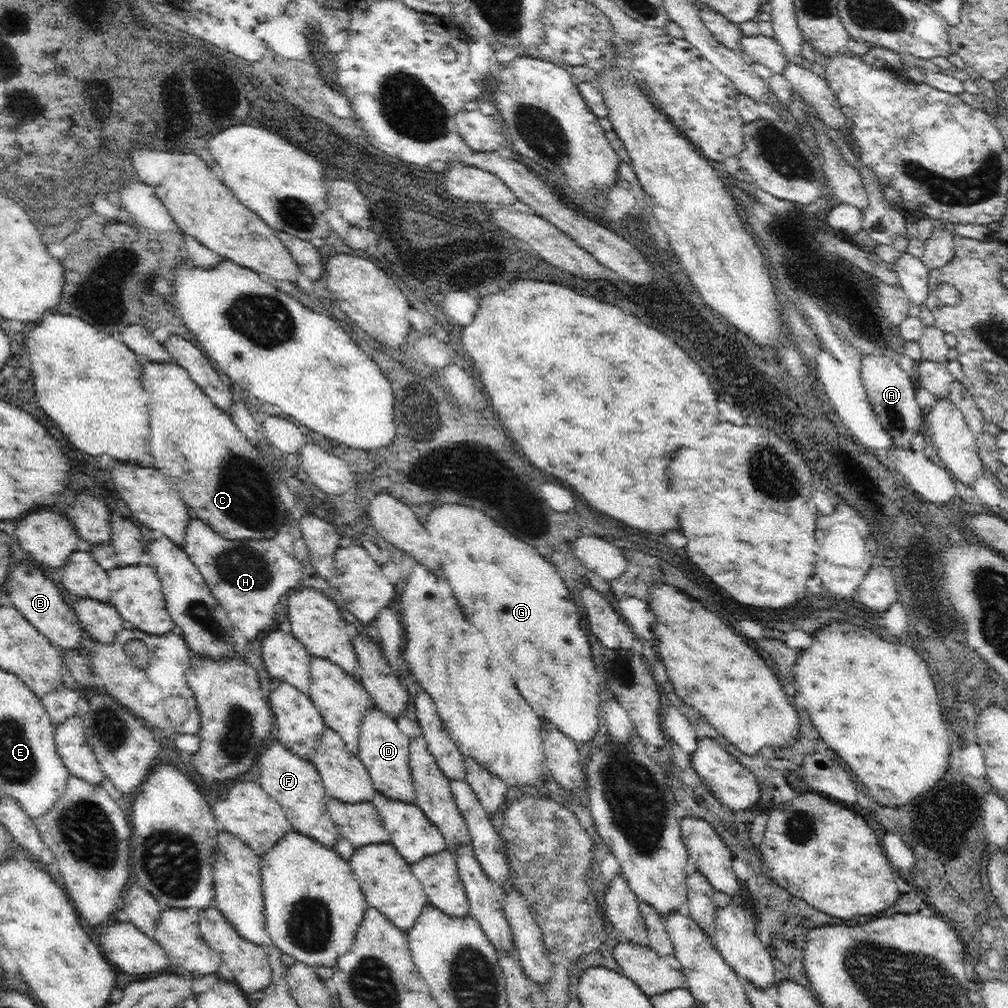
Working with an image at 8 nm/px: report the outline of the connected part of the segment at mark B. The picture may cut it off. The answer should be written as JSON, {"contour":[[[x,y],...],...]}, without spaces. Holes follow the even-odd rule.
{"contour":[[[33,562],[20,566],[14,576],[8,580],[10,590],[7,598],[12,600],[16,610],[42,635],[59,650],[78,650],[82,646],[82,638],[86,635],[78,620],[77,613],[68,608],[62,600],[58,587],[48,579],[45,572],[36,567]],[[28,564],[28,566],[26,566]]]}

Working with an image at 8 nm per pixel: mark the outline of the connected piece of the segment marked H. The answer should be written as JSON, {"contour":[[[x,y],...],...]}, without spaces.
{"contour":[[[191,519],[185,539],[184,551],[192,564],[201,572],[209,590],[236,628],[250,641],[275,624],[282,598],[300,588],[304,567],[272,538],[228,540],[200,519]]]}

